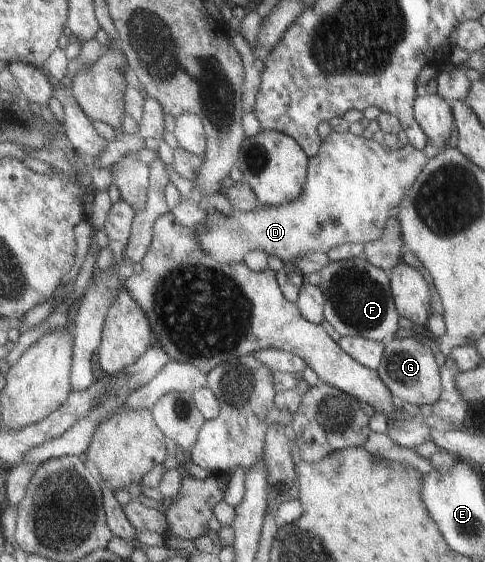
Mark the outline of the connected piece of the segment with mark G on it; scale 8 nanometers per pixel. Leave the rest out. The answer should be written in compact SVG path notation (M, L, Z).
M414 338L387 340L384 355L376 369L388 391L398 401L412 405L432 405L442 393L441 373L436 364L433 345L421 344Z

